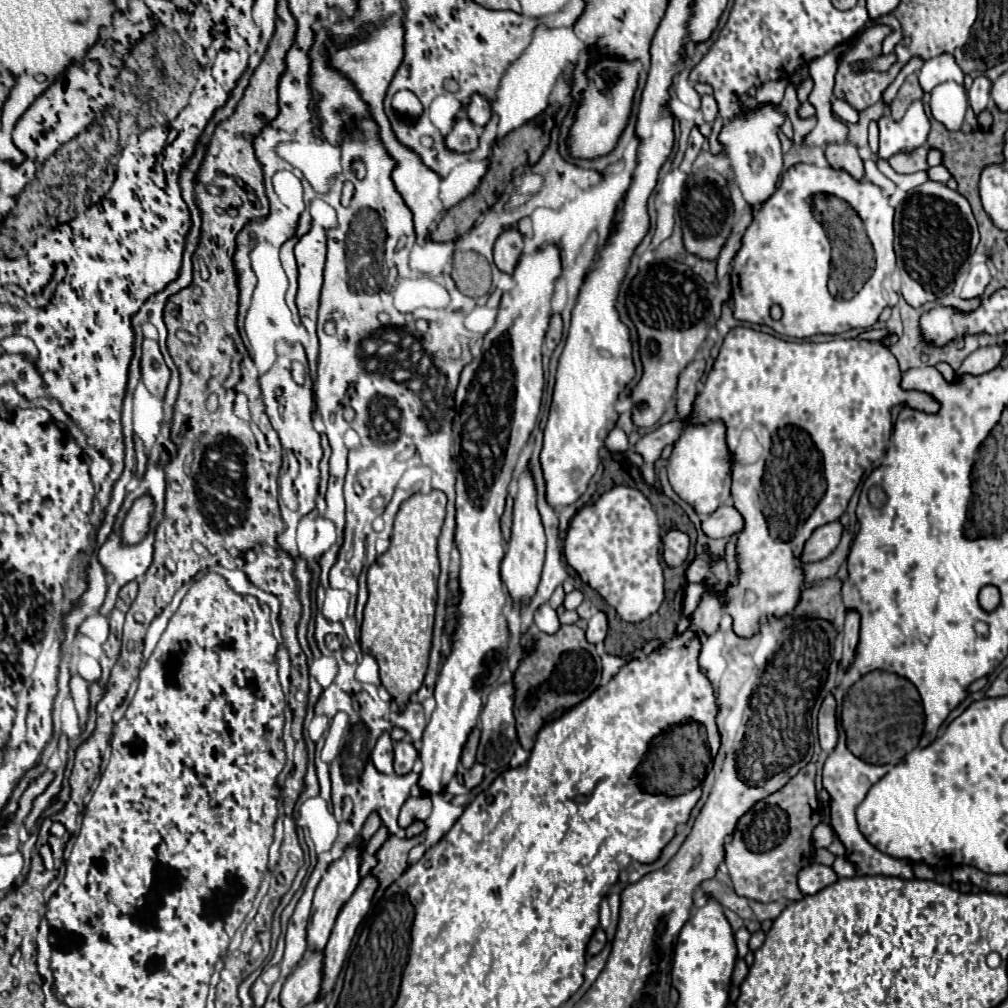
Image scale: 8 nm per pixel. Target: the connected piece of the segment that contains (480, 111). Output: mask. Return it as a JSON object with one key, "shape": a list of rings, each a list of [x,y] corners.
{"shape":[[[473,94],[471,102],[467,106],[467,118],[475,126],[485,126],[489,122],[489,116],[491,116],[491,104],[489,104],[489,100],[483,98],[483,96],[479,96],[479,94]]]}

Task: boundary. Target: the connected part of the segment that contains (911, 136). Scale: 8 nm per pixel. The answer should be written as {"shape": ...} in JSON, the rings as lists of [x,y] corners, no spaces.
{"shape":[[[913,102],[905,116],[897,122],[891,116],[879,118],[879,158],[889,160],[899,152],[913,152],[915,148],[927,144],[927,134],[931,130],[929,118],[923,110],[923,104]]]}

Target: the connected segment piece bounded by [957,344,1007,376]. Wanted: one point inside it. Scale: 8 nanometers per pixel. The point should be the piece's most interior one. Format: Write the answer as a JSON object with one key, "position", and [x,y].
{"position":[982,360]}

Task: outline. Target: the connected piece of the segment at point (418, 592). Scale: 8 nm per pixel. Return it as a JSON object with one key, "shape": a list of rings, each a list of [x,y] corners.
{"shape":[[[439,490],[413,494],[395,516],[391,546],[367,572],[369,600],[361,624],[361,648],[379,664],[379,678],[397,706],[415,694],[427,672],[437,600],[437,538],[445,520],[447,498]]]}

